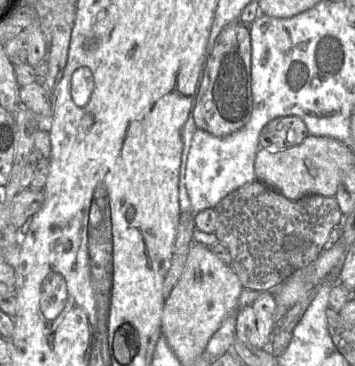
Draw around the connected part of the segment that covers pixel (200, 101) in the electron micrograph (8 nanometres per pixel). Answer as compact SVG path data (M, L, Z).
M240 21L226 25L218 35L213 48L208 51L202 70L193 107L193 118L198 129L217 137L226 137L247 124L253 110L251 55L252 46L249 26L244 25Z

